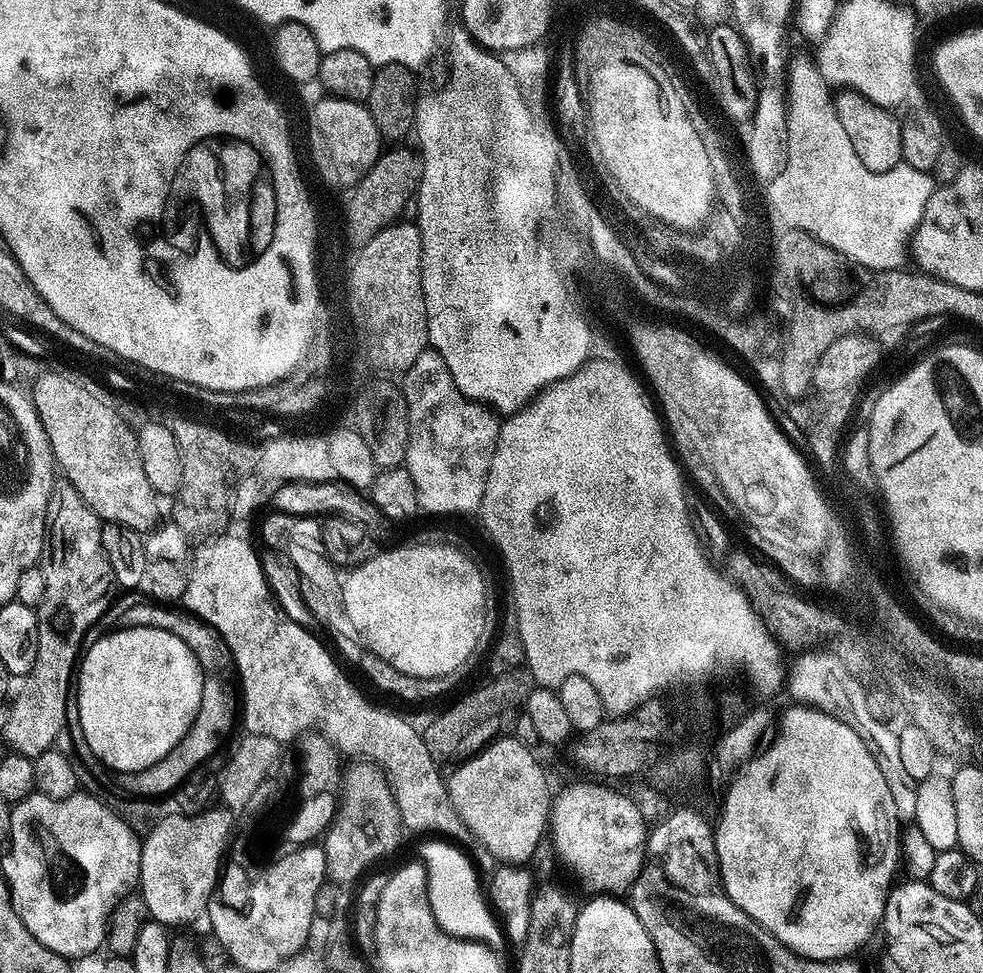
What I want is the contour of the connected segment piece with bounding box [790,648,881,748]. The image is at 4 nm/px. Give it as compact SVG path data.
M809 650L805 653L799 653L793 660L793 666L790 668L798 672L799 678L795 682L794 692L797 695L797 703L818 709L827 716L838 718L846 726L850 726L861 738L868 743L869 748L873 748L874 736L868 732L870 726L876 726L881 717L874 710L864 708L864 696L858 684L844 672L844 667L840 664L834 664L832 660L827 659L823 650Z

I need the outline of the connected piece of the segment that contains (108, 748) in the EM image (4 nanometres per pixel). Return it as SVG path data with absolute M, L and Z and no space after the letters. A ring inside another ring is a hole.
M138 626L115 631L87 645L74 691L89 753L121 774L154 766L182 742L202 704L206 672L190 646L166 630Z

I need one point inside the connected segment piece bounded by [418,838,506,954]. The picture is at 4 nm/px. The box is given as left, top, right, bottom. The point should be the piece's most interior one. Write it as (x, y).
(457, 902)

